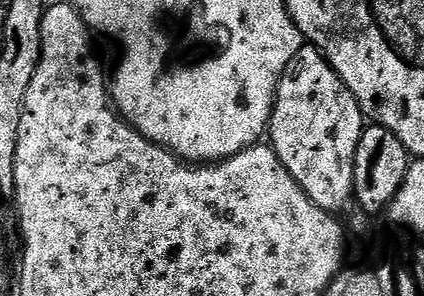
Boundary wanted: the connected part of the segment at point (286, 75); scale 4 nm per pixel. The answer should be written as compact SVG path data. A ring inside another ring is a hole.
M305 43L279 78L268 144L309 200L325 212L338 214L346 203L351 203L356 150L363 127L364 117L352 90L344 86L324 53Z

